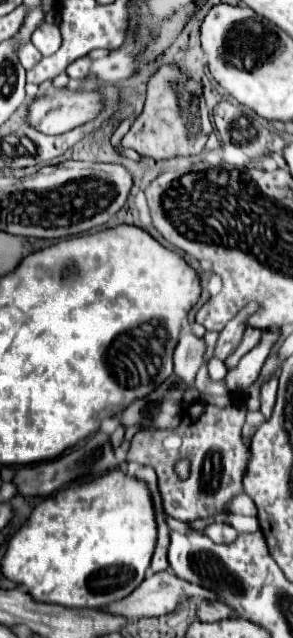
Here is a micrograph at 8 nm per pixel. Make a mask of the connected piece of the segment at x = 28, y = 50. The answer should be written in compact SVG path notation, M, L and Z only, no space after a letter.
M28 41L28 43L20 43L20 47L16 47L18 49L18 53L16 55L20 55L20 63L22 63L22 67L24 69L30 69L42 55L40 55L40 51L32 45L32 41Z

